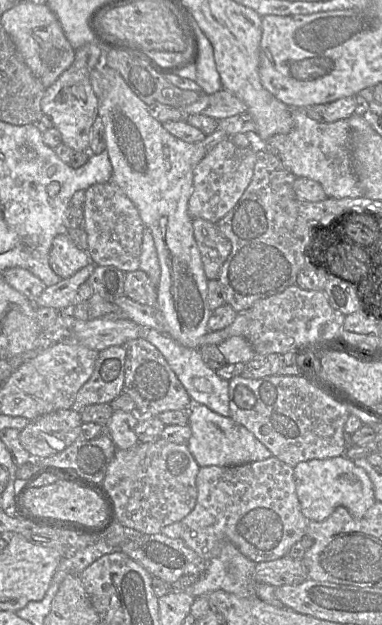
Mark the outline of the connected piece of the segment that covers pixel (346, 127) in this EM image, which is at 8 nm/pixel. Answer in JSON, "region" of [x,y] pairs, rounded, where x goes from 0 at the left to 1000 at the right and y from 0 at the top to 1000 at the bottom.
{"region":[[[762,173],[770,203],[757,213],[723,214],[696,227],[741,264],[775,283],[798,283],[843,296],[859,317],[937,317],[953,306],[929,280],[921,261],[919,205],[911,190],[869,197],[814,190],[801,173]]]}

